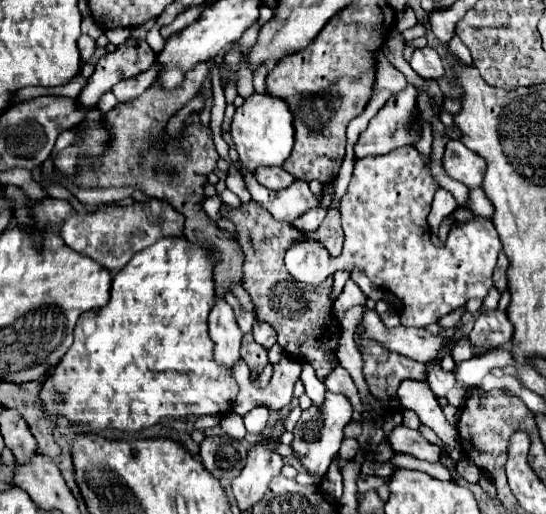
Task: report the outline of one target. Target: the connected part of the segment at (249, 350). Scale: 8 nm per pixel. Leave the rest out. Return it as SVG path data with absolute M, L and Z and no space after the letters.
M246 333L242 337L242 349L240 349L240 355L242 359L248 363L250 371L262 371L268 363L268 357L266 357L266 349L262 349L262 345L258 345L252 337L252 333Z

